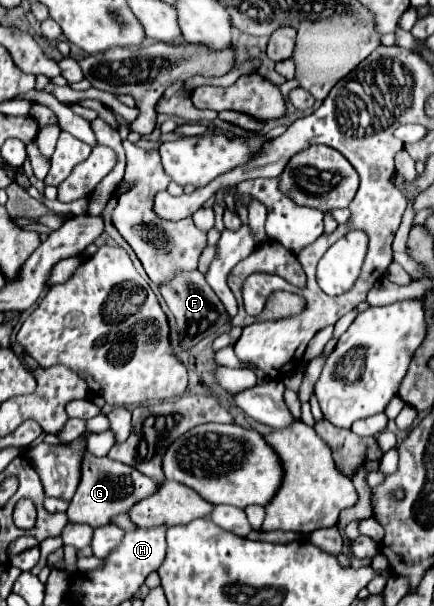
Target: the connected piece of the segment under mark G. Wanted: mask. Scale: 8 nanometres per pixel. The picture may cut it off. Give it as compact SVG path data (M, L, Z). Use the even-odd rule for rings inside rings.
M85 452L81 458L81 480L67 508L67 516L69 516L69 522L85 522L91 528L99 528L109 524L113 516L127 512L135 502L151 496L155 490L157 490L157 482L143 476L135 468L129 468L127 464L121 464L109 458L97 458Z

